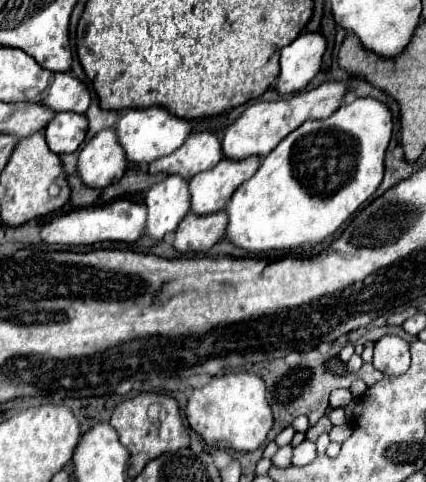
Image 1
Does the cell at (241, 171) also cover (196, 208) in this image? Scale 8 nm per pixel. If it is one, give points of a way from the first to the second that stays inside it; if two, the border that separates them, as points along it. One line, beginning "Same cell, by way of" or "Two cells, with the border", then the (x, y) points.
Same cell, by way of (204, 194)

